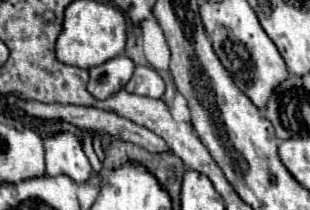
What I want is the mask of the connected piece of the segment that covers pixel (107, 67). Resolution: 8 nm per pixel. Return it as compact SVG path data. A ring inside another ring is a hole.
M117 55L93 69L89 69L89 93L95 95L97 99L107 99L113 93L117 93L119 89L125 89L125 83L131 79L135 69L135 63L125 57L125 55Z

